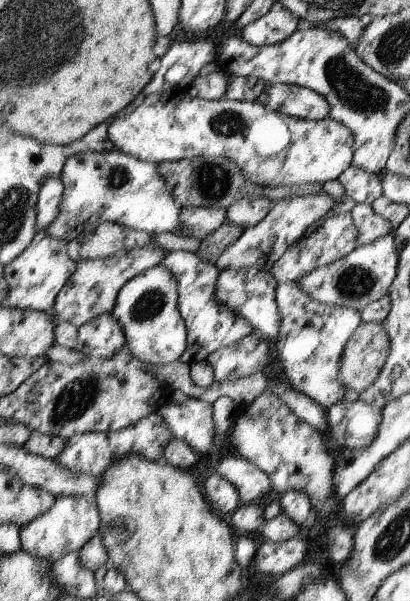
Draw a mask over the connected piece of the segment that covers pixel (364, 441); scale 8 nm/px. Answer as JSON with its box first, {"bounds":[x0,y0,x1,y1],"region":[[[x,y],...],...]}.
{"bounds":[327,399,382,450],"region":[[[361,399],[350,402],[344,400],[327,409],[328,424],[330,426],[330,439],[337,450],[362,450],[370,446],[374,438],[378,436],[380,422],[382,422],[382,409],[366,404]]]}

